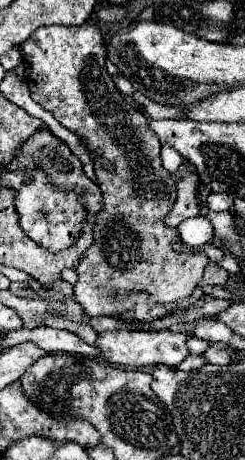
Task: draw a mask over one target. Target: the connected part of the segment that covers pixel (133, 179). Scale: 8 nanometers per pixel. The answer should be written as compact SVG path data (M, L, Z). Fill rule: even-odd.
M90 20L90 22L82 24L82 26L44 26L44 28L38 28L38 30L20 46L20 50L28 56L30 68L34 70L34 76L28 76L28 82L32 82L32 92L30 92L30 94L32 94L32 100L34 100L36 104L40 104L44 110L52 112L52 116L54 116L62 126L66 126L68 130L72 130L74 134L78 134L82 140L86 140L90 152L92 152L94 156L98 156L94 162L102 162L102 164L96 164L96 166L94 166L94 174L96 174L98 186L100 186L100 190L102 190L102 202L104 202L104 206L102 206L100 214L96 216L94 242L92 242L92 246L84 252L84 258L80 258L80 262L74 266L74 270L76 270L76 274L78 274L78 282L76 282L76 286L74 286L74 298L78 300L78 304L84 308L84 312L86 312L88 316L106 316L106 314L116 314L116 312L122 312L124 308L128 308L128 306L124 306L124 304L118 304L118 302L112 302L112 300L110 300L112 294L122 294L122 292L128 292L128 290L144 290L144 292L152 294L156 302L176 302L176 300L180 300L180 298L190 296L190 294L194 292L194 288L200 284L200 280L202 280L202 276L204 276L204 270L206 270L206 266L210 264L210 258L208 258L206 252L202 252L202 250L190 252L184 244L182 244L182 250L180 250L180 248L178 248L178 246L180 246L180 244L178 244L178 242L180 242L180 238L178 238L178 236L180 236L180 234L178 234L178 228L172 230L170 226L164 226L164 218L168 216L168 212L172 210L172 206L174 206L174 202L176 202L176 190L178 190L178 188L176 188L176 182L174 182L172 174L170 174L168 170L164 170L164 166L162 166L162 158L160 158L160 148L162 148L162 144L160 144L160 140L156 138L156 134L152 134L146 116L134 106L132 100L128 100L126 96L122 96L122 94L118 92L118 88L114 86L110 74L106 72L106 64L104 64L104 62L106 62L106 48L102 46L102 30L98 28L96 20ZM88 116L90 116L90 126L84 126L84 118L88 118Z

